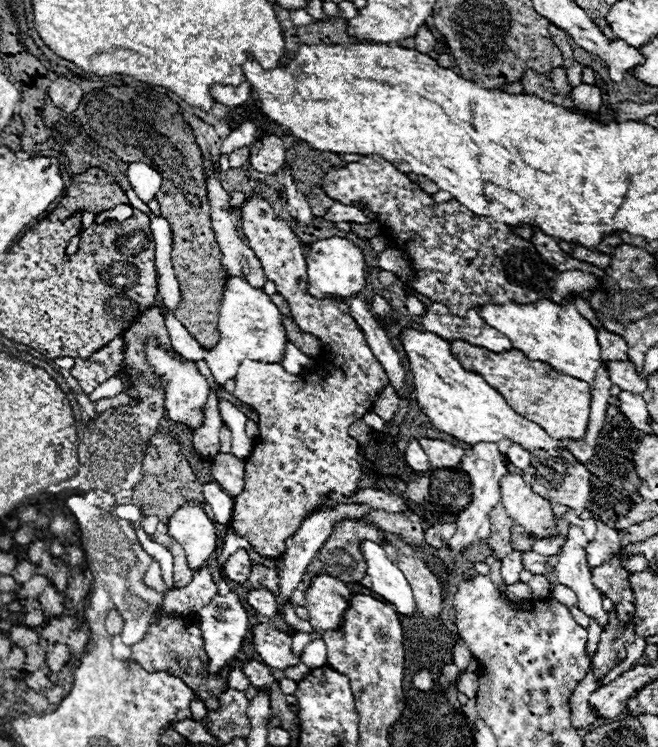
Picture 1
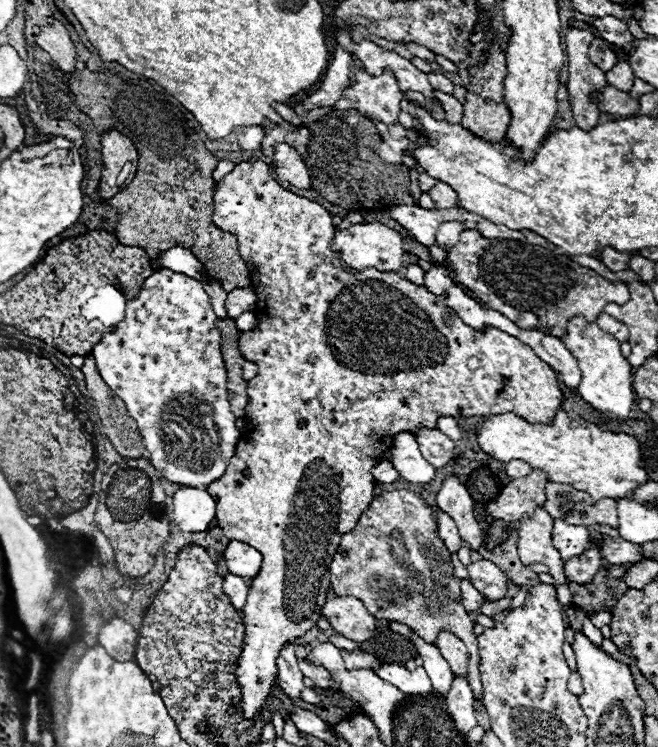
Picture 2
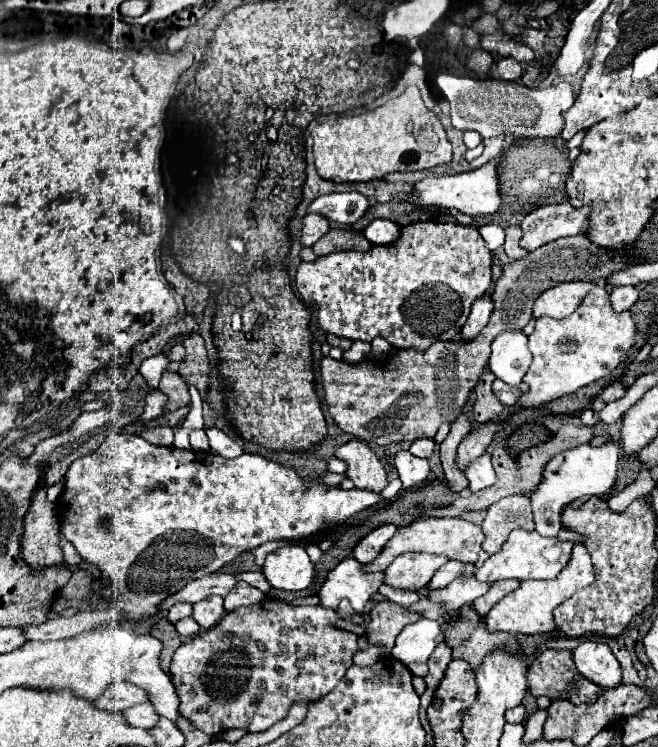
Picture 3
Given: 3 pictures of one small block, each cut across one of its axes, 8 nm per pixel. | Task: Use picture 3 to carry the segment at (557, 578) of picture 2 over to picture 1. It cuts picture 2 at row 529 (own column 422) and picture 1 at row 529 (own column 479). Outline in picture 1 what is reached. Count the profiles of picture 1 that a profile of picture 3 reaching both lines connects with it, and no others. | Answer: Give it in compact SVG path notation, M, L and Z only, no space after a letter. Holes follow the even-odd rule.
M506 474L502 478L502 504L514 524L522 526L536 540L550 538L550 532L556 526L552 504L532 492L522 476Z

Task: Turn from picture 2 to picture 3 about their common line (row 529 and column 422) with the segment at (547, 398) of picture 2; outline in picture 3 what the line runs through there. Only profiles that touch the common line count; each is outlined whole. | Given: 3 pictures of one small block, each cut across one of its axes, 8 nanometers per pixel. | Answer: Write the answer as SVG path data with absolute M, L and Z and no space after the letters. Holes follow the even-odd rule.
M412 222L412 224L400 226L400 234L398 234L396 242L392 242L392 246L372 246L368 252L332 252L332 254L316 258L314 262L302 262L296 272L296 288L306 304L318 306L318 326L322 332L334 334L340 338L348 338L348 340L364 340L364 342L372 342L374 338L380 336L380 338L388 340L394 348L400 348L400 350L416 348L420 352L424 352L434 342L458 338L458 334L470 314L472 302L476 298L482 298L492 286L490 268L492 268L492 252L486 248L486 242L480 238L480 232L474 226L462 226L458 222Z

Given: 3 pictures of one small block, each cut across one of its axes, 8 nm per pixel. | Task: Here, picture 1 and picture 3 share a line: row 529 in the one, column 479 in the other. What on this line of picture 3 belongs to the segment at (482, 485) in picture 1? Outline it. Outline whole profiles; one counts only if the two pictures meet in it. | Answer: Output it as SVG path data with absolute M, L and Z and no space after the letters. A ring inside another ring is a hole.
M482 454L478 456L466 470L466 478L470 482L470 492L478 492L482 488L488 488L496 482L496 474L494 474L494 468L492 468L492 462L490 462L490 454Z

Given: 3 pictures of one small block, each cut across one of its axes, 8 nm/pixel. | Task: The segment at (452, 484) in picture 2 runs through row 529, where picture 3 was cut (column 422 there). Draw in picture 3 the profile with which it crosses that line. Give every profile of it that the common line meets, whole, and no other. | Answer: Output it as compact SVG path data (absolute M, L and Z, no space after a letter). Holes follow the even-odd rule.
M400 450L394 458L394 466L398 470L398 476L402 480L402 486L414 488L418 484L422 484L428 474L430 474L430 464L426 458L416 458L414 454L410 454L408 450Z

